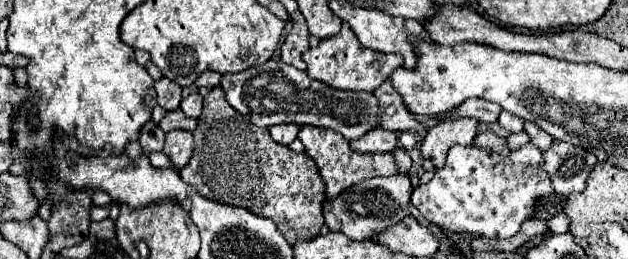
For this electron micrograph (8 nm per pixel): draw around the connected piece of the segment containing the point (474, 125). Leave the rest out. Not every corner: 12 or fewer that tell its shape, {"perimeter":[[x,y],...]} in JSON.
{"perimeter":[[444,119],[428,129],[422,155],[436,169],[452,145],[470,145],[478,121]]}

